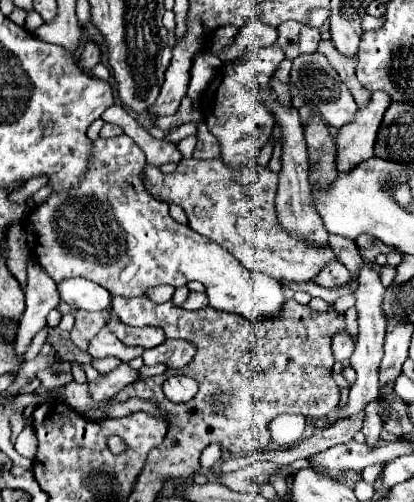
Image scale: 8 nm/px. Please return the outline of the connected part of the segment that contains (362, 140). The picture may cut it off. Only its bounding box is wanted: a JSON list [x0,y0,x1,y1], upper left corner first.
[336,91,392,173]

